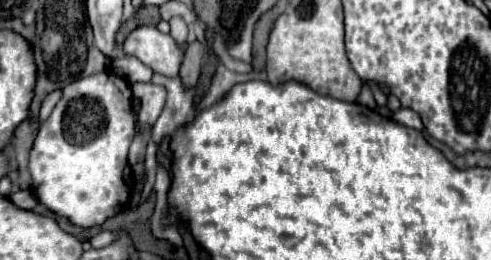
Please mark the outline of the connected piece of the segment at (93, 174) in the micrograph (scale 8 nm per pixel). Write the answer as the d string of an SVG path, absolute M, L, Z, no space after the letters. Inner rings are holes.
M99 72L67 84L31 148L29 172L35 198L57 216L69 218L73 226L101 226L107 218L125 210L129 200L133 176L127 154L133 136L131 98L119 90L111 72Z

